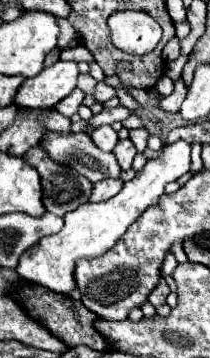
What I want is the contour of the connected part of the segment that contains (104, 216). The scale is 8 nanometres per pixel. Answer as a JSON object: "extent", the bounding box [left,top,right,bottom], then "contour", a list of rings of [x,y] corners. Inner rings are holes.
{"extent":[18,140,190,294],"contour":[[[176,140],[172,144],[164,144],[156,158],[148,158],[146,166],[136,172],[136,176],[124,182],[122,190],[104,202],[98,204],[82,204],[78,210],[72,210],[64,216],[64,228],[54,236],[44,236],[38,244],[26,250],[18,264],[18,274],[24,280],[32,280],[52,292],[66,294],[76,288],[74,282],[74,262],[78,258],[94,258],[106,254],[110,246],[128,230],[128,226],[142,214],[148,206],[154,206],[164,194],[164,186],[168,182],[178,180],[190,170],[190,144],[186,140]]]}

